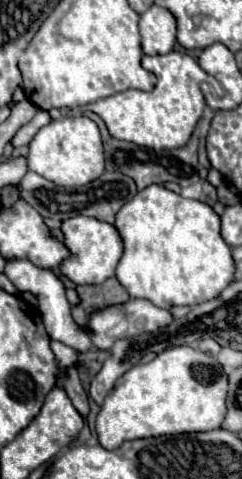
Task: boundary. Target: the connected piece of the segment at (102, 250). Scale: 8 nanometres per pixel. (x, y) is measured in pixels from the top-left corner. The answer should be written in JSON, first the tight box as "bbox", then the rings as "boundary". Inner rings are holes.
{"bbox":[60,216,122,286],"boundary":[[[72,216],[60,224],[60,230],[64,234],[64,240],[62,240],[64,246],[74,256],[74,258],[66,258],[60,264],[60,272],[68,280],[84,286],[84,284],[100,284],[106,278],[114,276],[116,264],[122,256],[122,240],[112,224],[106,224],[96,218],[88,218],[88,216]]]}

